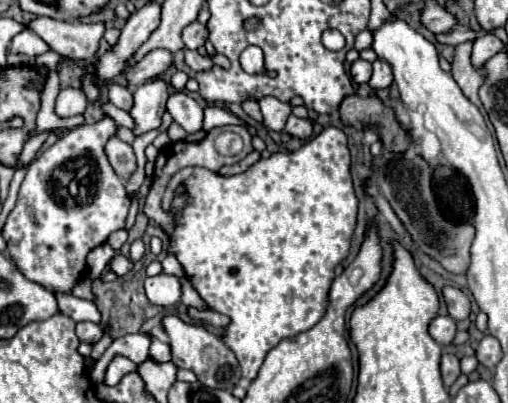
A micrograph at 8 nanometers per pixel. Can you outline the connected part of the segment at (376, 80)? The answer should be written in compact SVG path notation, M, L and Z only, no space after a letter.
M373 61L373 75L369 79L369 87L371 89L387 89L389 85L393 83L393 77L391 77L391 67L385 63L385 61Z

